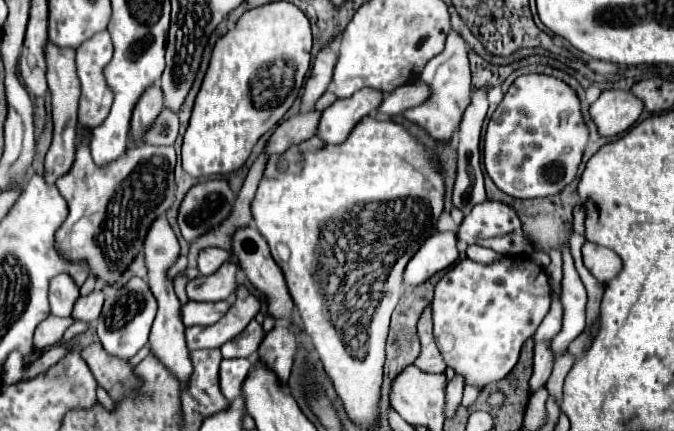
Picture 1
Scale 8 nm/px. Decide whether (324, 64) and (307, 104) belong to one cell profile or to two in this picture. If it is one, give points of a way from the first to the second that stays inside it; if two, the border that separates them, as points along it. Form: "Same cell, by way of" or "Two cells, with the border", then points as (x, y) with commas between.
Same cell, by way of (319, 84)

